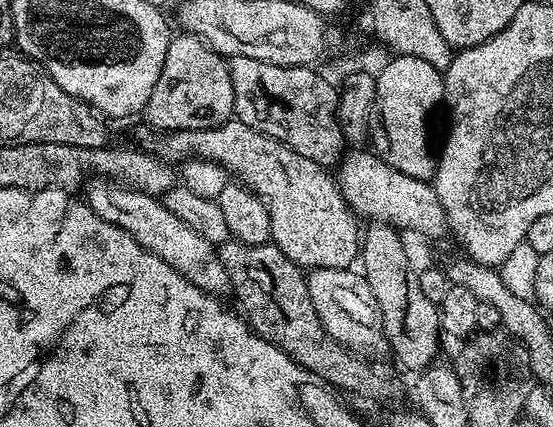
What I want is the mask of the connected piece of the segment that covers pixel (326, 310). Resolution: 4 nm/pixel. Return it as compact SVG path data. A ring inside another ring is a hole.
M315 267L306 275L306 284L308 297L316 305L316 317L320 317L324 329L336 342L363 357L387 354L382 314L374 304L368 281L357 270Z

